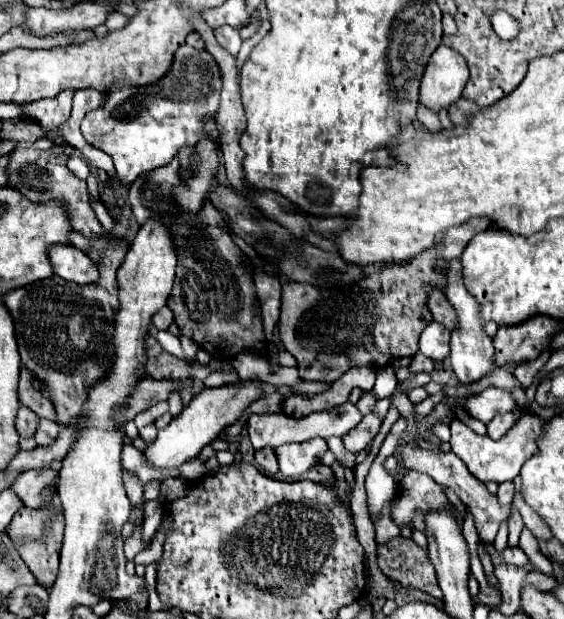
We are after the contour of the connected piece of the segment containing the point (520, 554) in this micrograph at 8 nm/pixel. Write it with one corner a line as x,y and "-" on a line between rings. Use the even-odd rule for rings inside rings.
485,545
485,547
489,551
489,555
493,557
493,563
505,561
505,563
511,563
511,565
529,565
529,557
525,555
525,551
521,547
507,547
501,555
497,555
491,545

